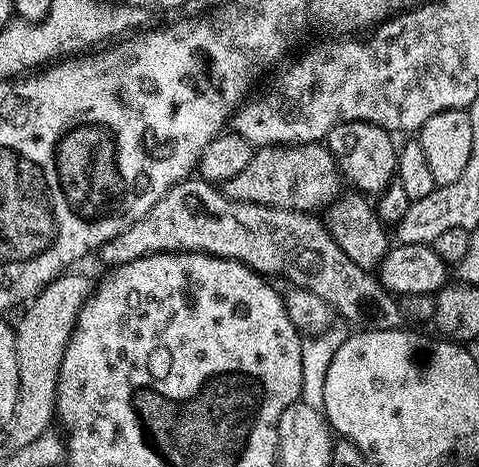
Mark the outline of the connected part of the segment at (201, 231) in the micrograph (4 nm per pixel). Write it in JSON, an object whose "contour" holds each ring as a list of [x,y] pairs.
{"contour":[[[188,178],[174,184],[149,210],[149,214],[133,222],[133,226],[121,230],[117,238],[109,238],[109,242],[102,244],[97,250],[97,256],[100,256],[107,266],[114,266],[162,252],[204,252],[210,256],[241,262],[245,267],[267,278],[280,276],[281,279],[295,284],[291,286],[296,289],[311,292],[334,311],[336,308],[352,324],[352,329],[360,332],[393,330],[403,328],[405,324],[400,301],[383,289],[378,275],[361,269],[337,246],[326,223],[318,215],[296,212],[294,208],[270,208],[267,204],[237,202],[229,199],[216,185],[208,184],[205,180]]]}

